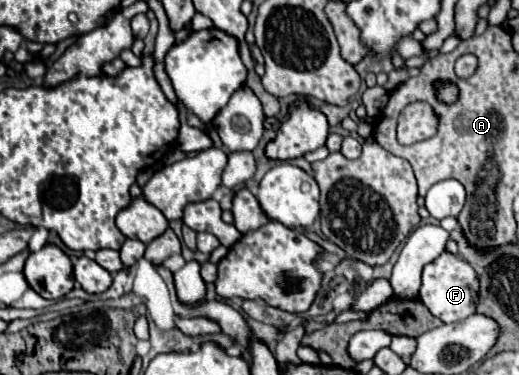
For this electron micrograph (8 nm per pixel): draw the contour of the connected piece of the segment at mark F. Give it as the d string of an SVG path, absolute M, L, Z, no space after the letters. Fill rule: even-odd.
M444 251L438 259L426 265L422 273L422 287L420 287L420 301L430 309L430 313L444 323L454 323L466 319L476 313L476 291L478 291L478 275L468 261L460 255L452 255Z

